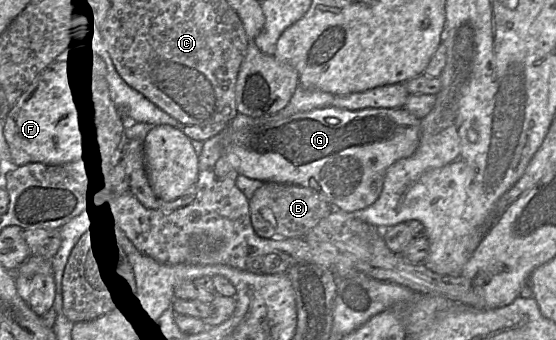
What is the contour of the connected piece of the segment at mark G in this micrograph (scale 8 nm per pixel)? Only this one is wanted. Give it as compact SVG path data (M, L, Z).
M336 107L314 109L240 130L228 126L222 132L222 154L239 174L248 178L311 188L334 208L358 212L379 198L388 168L415 153L420 140L420 121L403 107L356 111Z

